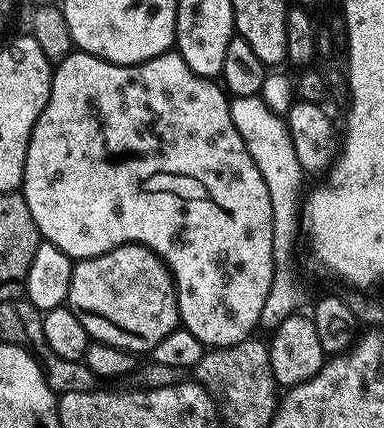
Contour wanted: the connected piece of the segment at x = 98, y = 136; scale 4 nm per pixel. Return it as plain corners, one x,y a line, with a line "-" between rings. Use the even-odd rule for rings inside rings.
73,50
55,65
46,110
42,110
30,134
22,185
24,201
26,206
30,206
30,218
34,218
34,226
38,226
41,237
47,243
58,246
58,250
72,257
73,261
106,254
123,244
144,244
151,252
161,256
176,280
180,324
209,349
234,346
249,339
255,333
252,331
260,328
262,308
278,269
275,262
270,193
246,148
242,134
234,124
229,101
227,91
215,79
199,76
190,70
190,66
186,66
180,53
175,50
163,52
161,56
141,64
115,64
89,52

